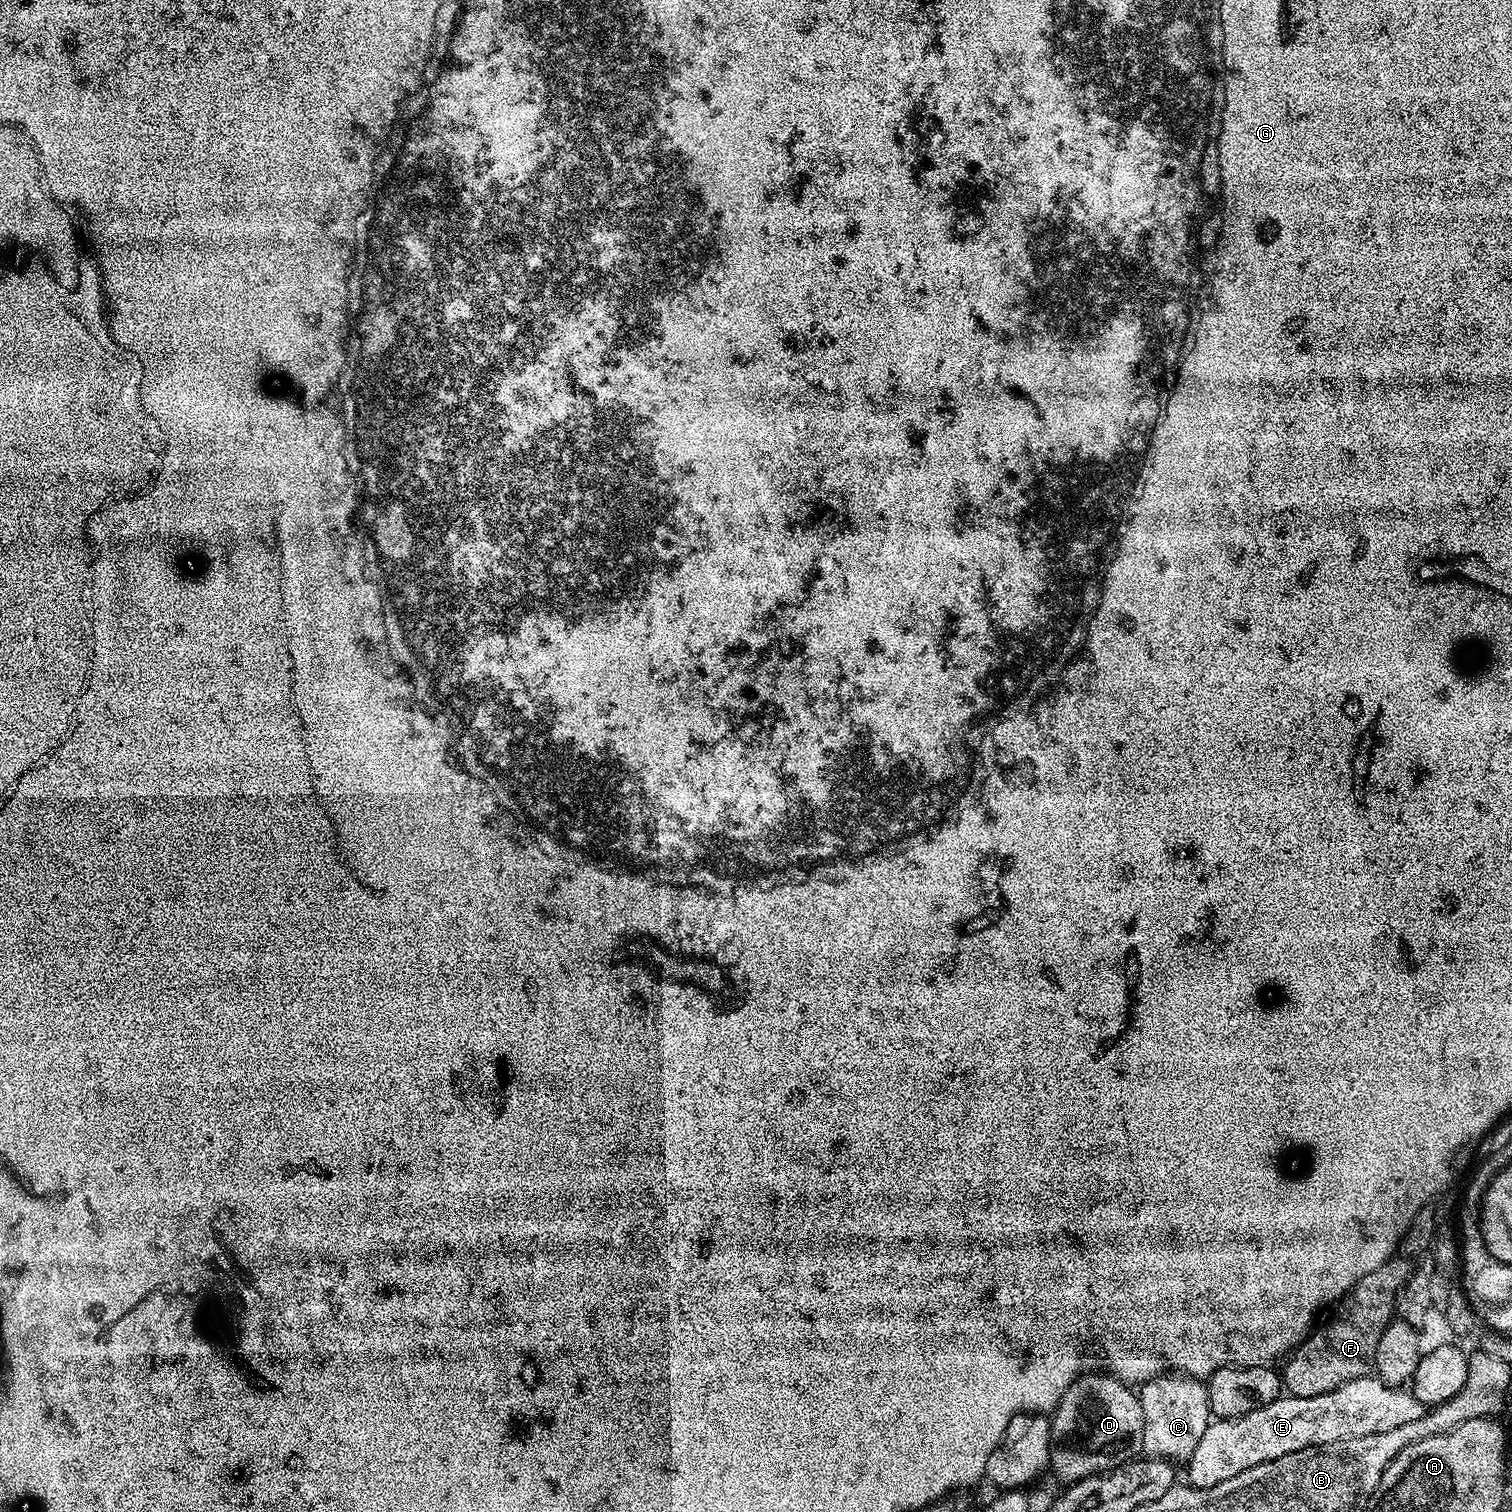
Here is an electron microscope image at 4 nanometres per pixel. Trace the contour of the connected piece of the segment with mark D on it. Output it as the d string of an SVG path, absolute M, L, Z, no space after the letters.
M1103 1370L1095 1371L1077 1376L1050 1416L1053 1437L1064 1436L1060 1448L1058 1444L1049 1451L1050 1472L1068 1486L1127 1463L1143 1446L1139 1395L1118 1377Z

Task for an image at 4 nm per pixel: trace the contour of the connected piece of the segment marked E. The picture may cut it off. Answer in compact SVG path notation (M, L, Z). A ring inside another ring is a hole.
M1372 1374L1314 1398L1284 1394L1279 1400L1261 1404L1241 1416L1213 1419L1186 1461L1187 1483L1194 1488L1218 1486L1218 1482L1226 1482L1262 1462L1282 1458L1291 1452L1398 1430L1398 1426L1418 1422L1425 1411L1425 1405L1407 1387L1391 1388Z

